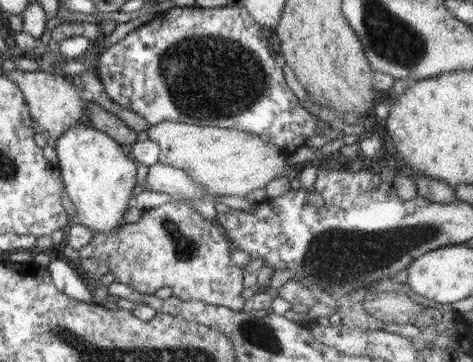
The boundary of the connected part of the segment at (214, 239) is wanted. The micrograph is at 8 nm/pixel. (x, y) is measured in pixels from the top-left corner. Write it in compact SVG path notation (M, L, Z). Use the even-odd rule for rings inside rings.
M173 200L143 211L137 223L124 222L114 235L94 234L90 243L79 251L79 255L81 259L94 258L102 261L108 265L109 272L114 274L116 283L124 283L140 294L150 296L158 289L168 287L180 302L202 301L204 304L240 311L246 303L241 297L244 275L243 269L231 262L232 252L232 242L215 219L206 219L184 200Z

